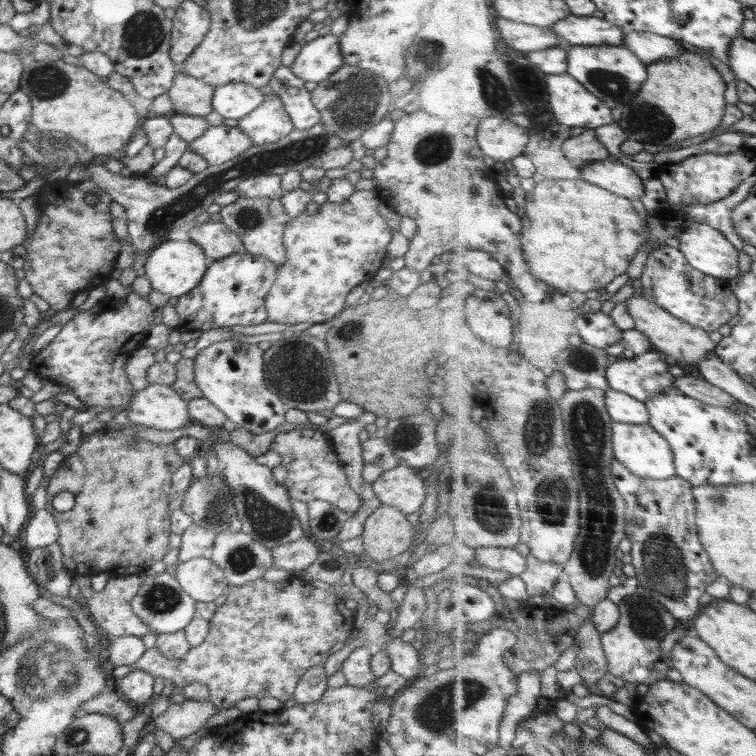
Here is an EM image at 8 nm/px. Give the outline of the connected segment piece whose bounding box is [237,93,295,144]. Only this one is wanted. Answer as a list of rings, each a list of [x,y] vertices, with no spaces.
[[[274,93],[266,94],[257,109],[238,120],[237,127],[241,128],[254,144],[282,140],[295,128],[280,97]]]

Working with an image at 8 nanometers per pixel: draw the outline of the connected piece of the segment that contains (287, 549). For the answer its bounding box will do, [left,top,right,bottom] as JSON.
[272,537,321,574]

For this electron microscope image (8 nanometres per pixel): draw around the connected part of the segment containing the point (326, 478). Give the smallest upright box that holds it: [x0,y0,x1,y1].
[270,428,360,514]

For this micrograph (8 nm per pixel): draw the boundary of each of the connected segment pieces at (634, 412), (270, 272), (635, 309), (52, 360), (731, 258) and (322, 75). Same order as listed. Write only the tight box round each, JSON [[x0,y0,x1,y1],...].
[[607,388,651,424],[174,252,278,333],[626,294,719,363],[30,292,157,410],[679,223,741,279],[290,34,346,82]]

